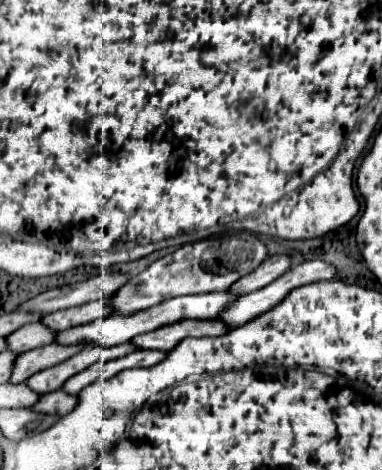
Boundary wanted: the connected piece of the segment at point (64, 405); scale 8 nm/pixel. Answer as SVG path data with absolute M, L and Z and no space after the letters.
M58 389L58 391L52 391L52 393L42 395L40 401L38 401L34 407L30 407L30 409L32 409L32 411L38 411L38 413L60 415L60 417L62 417L62 415L70 413L70 411L76 407L76 403L78 403L78 397L68 395L68 393L64 393L62 389Z

